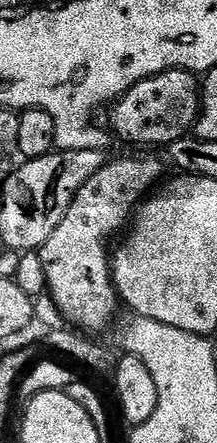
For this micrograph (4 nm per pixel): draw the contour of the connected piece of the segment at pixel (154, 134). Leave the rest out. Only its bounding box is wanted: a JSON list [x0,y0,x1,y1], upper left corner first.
[110,69,201,147]

